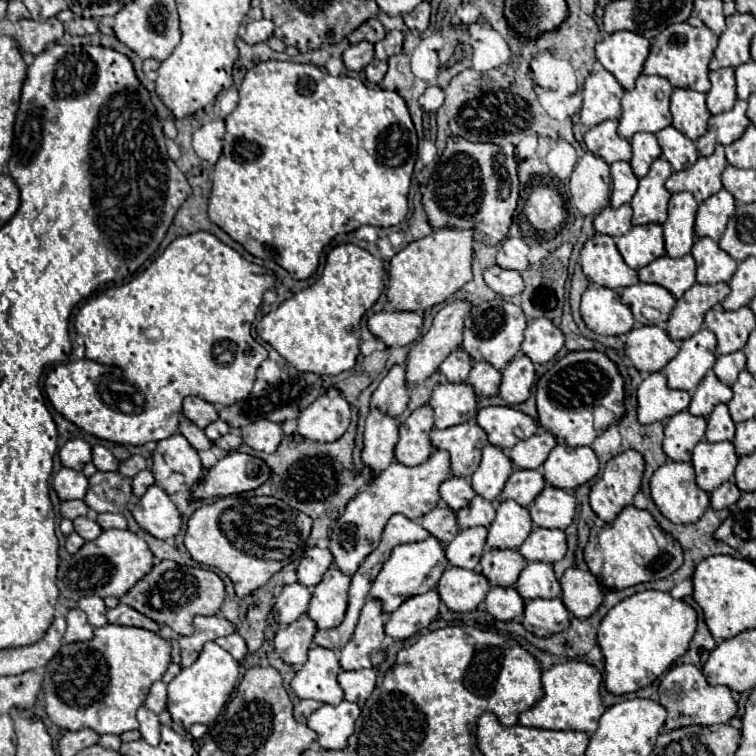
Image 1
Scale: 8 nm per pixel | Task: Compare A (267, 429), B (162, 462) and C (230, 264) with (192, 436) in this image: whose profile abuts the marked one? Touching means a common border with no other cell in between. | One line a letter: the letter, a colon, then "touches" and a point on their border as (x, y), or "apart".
A: apart
B: touches (188, 441)
C: touches (178, 423)

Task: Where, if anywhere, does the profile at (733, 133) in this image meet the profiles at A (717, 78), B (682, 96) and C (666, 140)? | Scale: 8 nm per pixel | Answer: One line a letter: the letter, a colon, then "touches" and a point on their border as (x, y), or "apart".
A: touches (728, 109)
B: touches (707, 128)
C: touches (697, 148)

